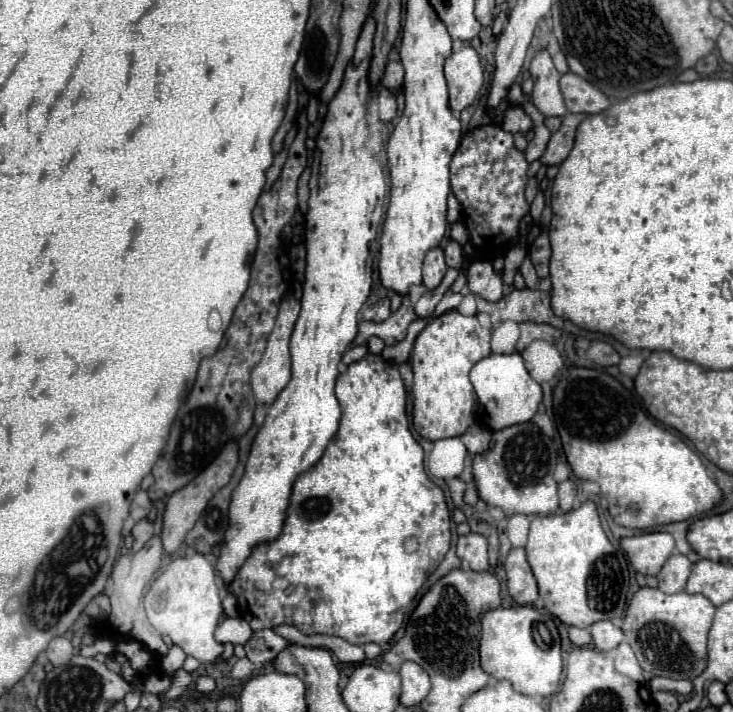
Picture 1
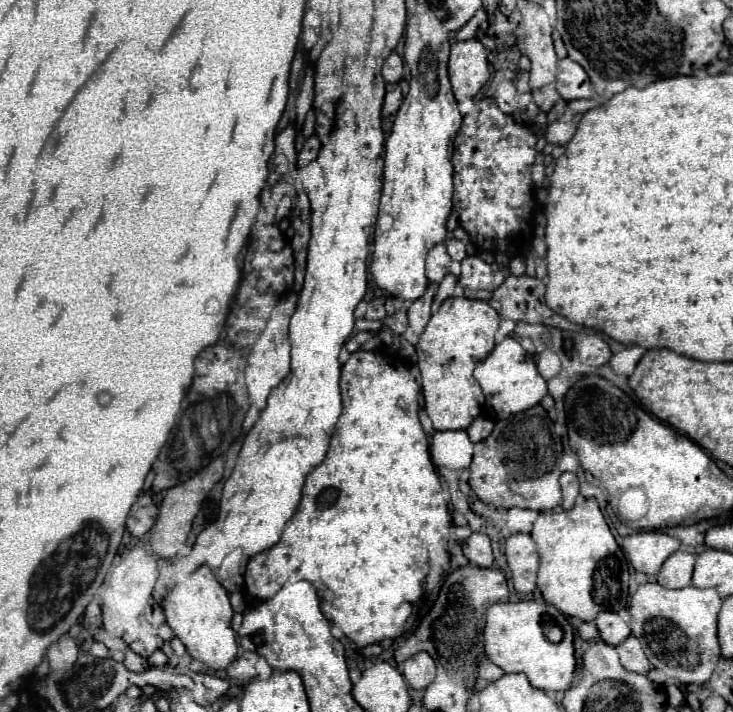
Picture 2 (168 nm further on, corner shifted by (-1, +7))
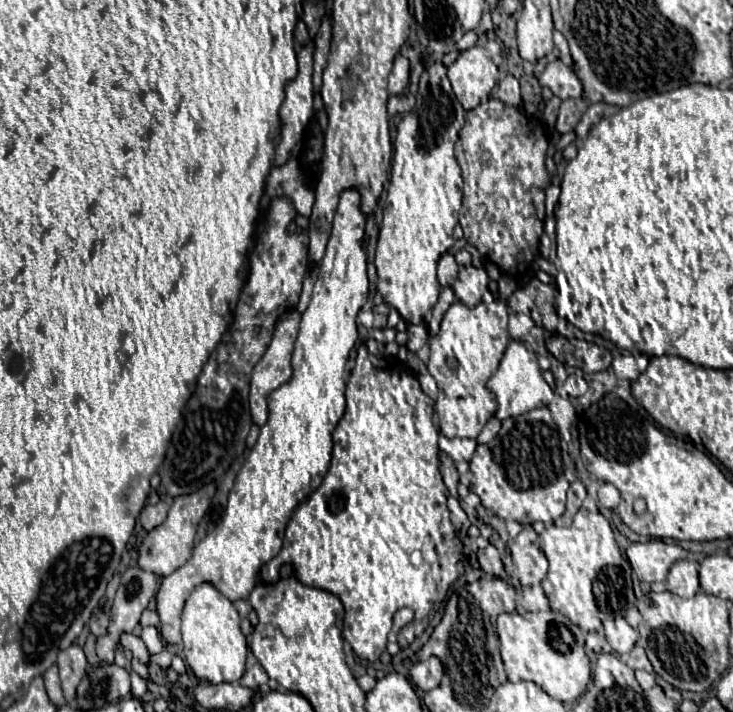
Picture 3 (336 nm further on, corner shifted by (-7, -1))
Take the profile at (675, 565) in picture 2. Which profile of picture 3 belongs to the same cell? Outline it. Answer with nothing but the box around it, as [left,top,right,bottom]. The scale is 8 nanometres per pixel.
[666,561,700,597]

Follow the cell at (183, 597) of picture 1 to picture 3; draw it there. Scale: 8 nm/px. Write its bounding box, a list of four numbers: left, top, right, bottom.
[182,583,248,685]

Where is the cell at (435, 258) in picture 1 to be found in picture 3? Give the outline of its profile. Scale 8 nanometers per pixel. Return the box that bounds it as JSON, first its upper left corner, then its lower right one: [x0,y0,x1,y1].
[438,253,458,287]

